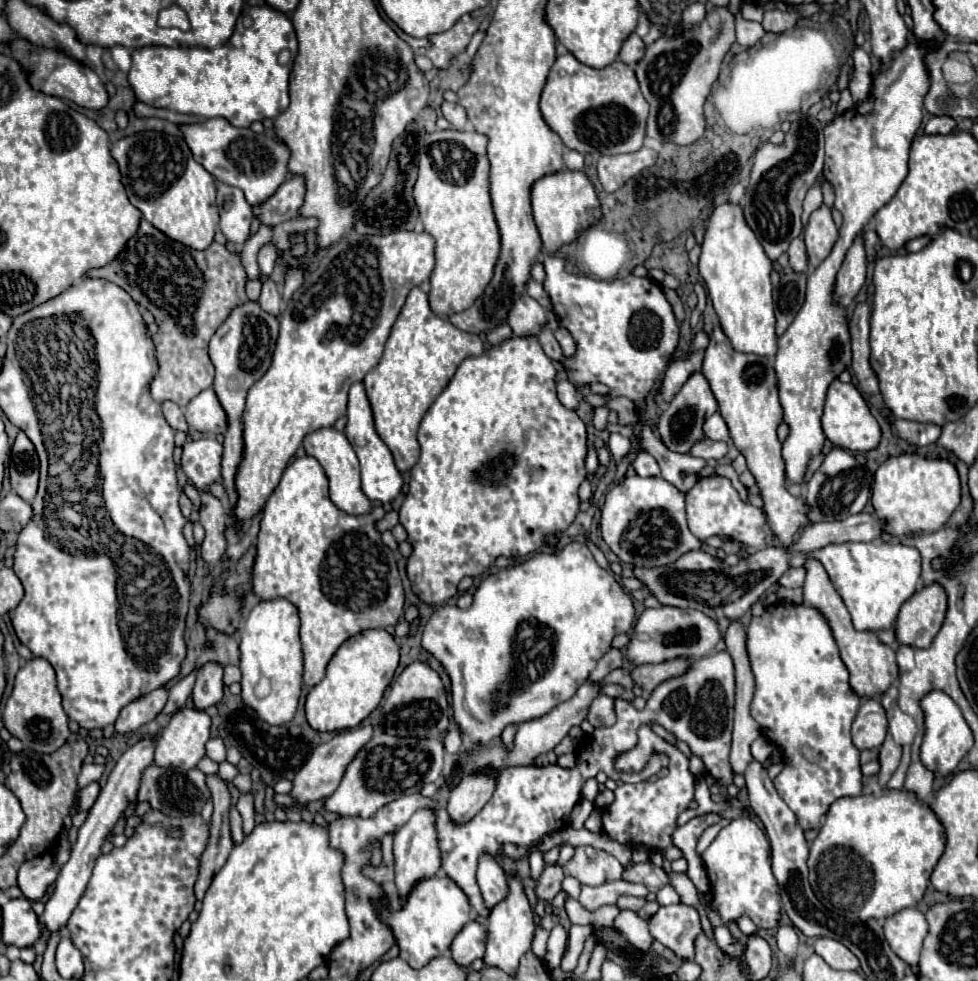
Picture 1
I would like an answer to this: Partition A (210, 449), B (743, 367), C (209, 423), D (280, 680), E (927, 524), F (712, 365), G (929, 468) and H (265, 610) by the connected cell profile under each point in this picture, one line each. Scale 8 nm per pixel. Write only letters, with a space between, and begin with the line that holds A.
A
B F
C
D H
E G

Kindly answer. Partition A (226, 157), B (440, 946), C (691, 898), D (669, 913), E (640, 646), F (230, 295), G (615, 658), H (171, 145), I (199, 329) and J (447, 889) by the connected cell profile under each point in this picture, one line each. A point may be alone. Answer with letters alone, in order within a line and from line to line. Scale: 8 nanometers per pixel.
A
B J
C
D
E
F I
G
H

